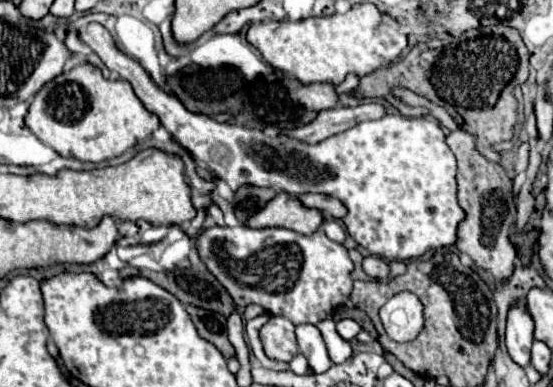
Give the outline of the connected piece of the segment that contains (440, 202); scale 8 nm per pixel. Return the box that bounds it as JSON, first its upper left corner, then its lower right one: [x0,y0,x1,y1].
[79,23,465,261]

